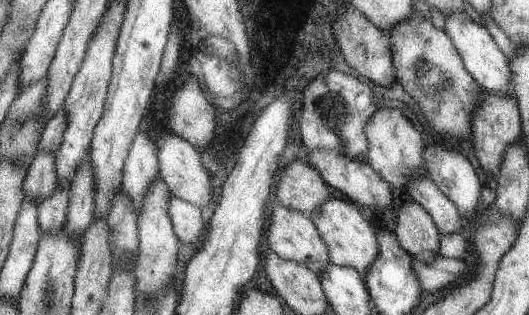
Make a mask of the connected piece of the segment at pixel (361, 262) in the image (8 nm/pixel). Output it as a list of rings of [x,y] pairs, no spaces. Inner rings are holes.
[[[333,194],[317,206],[308,215],[316,225],[325,246],[328,247],[328,262],[339,266],[350,266],[357,269],[361,276],[376,260],[379,253],[379,243],[375,242],[375,234],[369,226],[369,222],[363,218],[363,214],[349,202],[339,200],[337,194]]]

